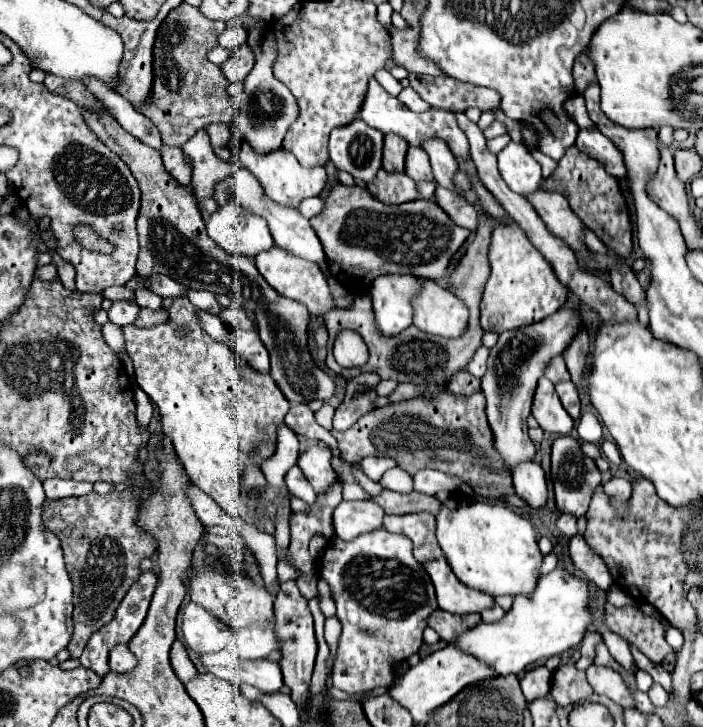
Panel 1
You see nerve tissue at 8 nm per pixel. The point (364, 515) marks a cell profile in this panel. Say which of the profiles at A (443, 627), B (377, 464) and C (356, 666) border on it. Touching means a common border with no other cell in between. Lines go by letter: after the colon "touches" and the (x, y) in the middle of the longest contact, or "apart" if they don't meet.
A: apart
B: apart
C: touches (357, 535)

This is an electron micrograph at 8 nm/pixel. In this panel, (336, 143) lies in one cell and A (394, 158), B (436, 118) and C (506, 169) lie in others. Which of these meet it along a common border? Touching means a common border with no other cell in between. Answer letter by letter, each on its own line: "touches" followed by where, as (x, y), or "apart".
A: touches (382, 149)
B: touches (370, 125)
C: apart

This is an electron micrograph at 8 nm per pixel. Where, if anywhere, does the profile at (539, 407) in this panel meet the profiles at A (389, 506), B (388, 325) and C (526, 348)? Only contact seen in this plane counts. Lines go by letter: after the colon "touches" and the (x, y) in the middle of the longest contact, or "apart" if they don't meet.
A: apart
B: apart
C: touches (534, 394)

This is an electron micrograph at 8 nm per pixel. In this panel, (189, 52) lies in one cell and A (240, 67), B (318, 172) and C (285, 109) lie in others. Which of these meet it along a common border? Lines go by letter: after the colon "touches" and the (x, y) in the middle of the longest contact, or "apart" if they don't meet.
A: touches (224, 75)
B: apart
C: touches (234, 116)

